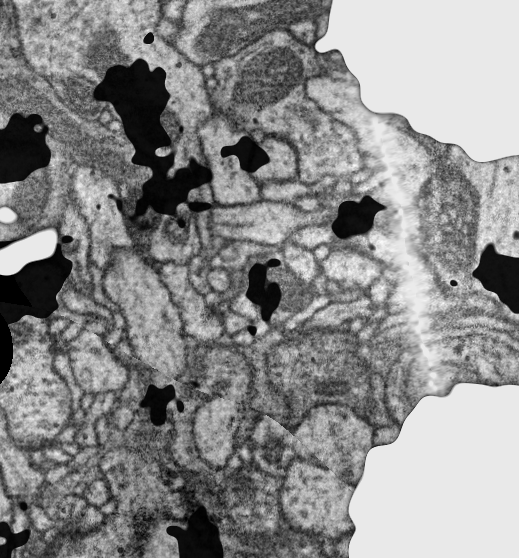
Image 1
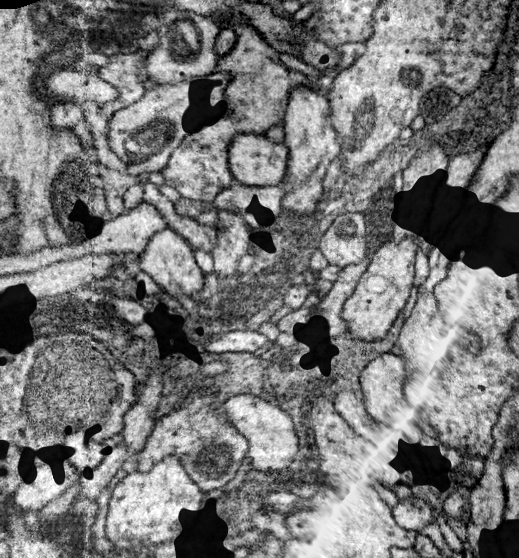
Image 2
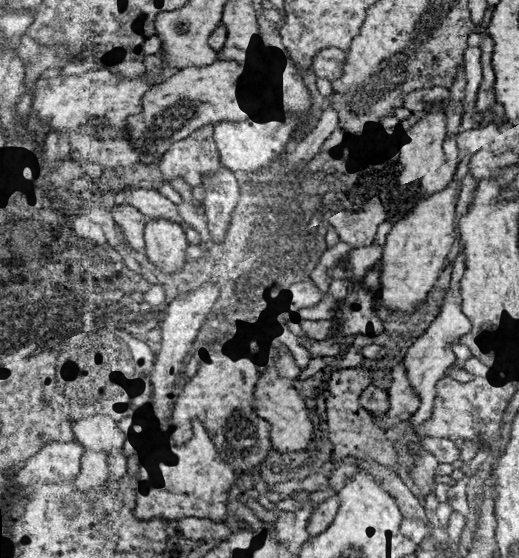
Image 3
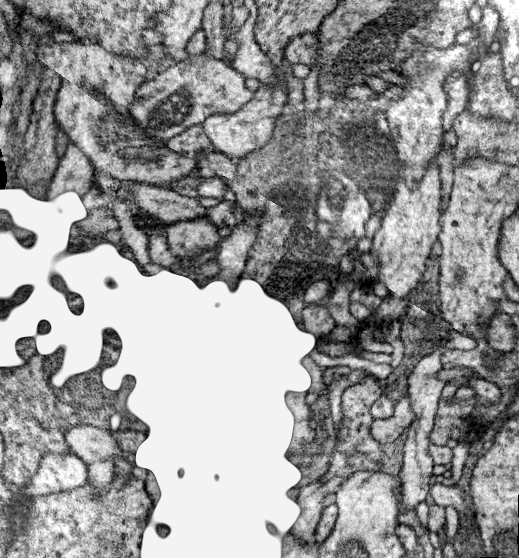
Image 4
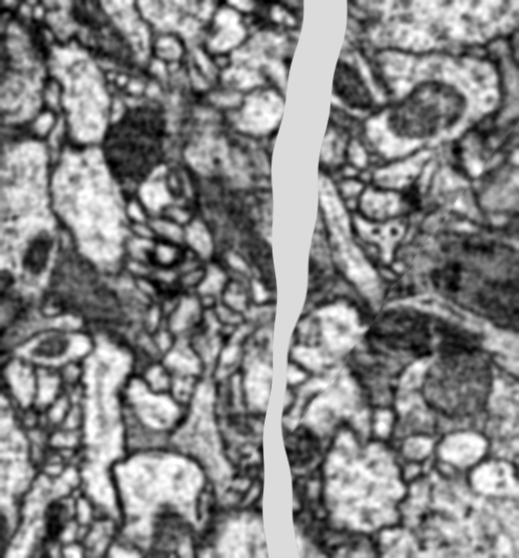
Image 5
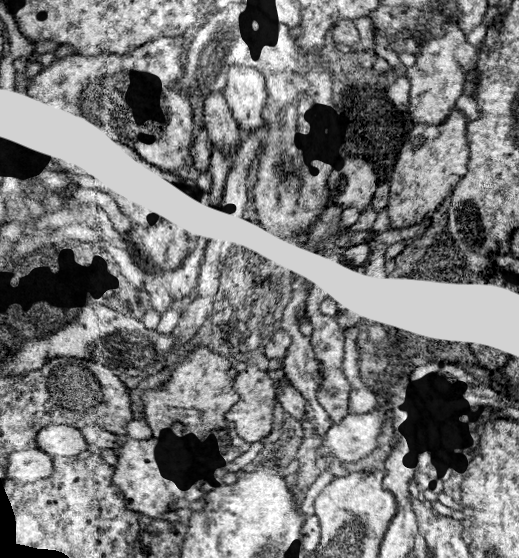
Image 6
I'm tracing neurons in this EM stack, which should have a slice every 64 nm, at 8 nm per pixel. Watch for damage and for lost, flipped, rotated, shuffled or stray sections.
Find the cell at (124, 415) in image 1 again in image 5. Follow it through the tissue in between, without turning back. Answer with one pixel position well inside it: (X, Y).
(158, 379)

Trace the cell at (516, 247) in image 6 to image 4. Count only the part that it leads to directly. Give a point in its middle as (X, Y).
(511, 288)

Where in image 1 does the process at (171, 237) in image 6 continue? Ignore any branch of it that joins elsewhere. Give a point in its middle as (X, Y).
(352, 272)

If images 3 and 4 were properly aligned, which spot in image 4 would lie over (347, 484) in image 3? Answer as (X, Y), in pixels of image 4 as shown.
(349, 487)

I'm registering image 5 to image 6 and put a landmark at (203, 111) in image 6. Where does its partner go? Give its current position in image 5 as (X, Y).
(353, 119)

